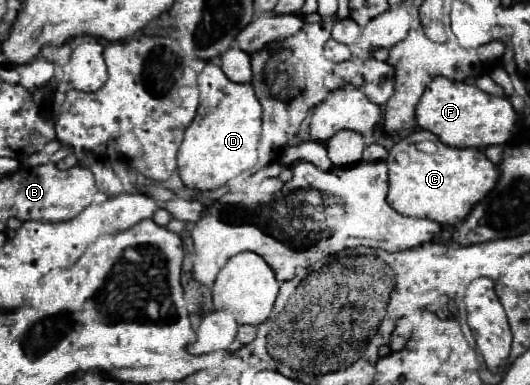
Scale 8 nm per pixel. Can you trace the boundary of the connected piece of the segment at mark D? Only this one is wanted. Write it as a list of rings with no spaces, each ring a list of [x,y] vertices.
[[[208,62],[198,74],[198,94],[200,106],[196,118],[186,128],[178,148],[178,176],[186,188],[206,192],[226,186],[228,180],[258,162],[256,146],[260,140],[262,106],[254,96],[252,84],[230,82],[214,62]]]

